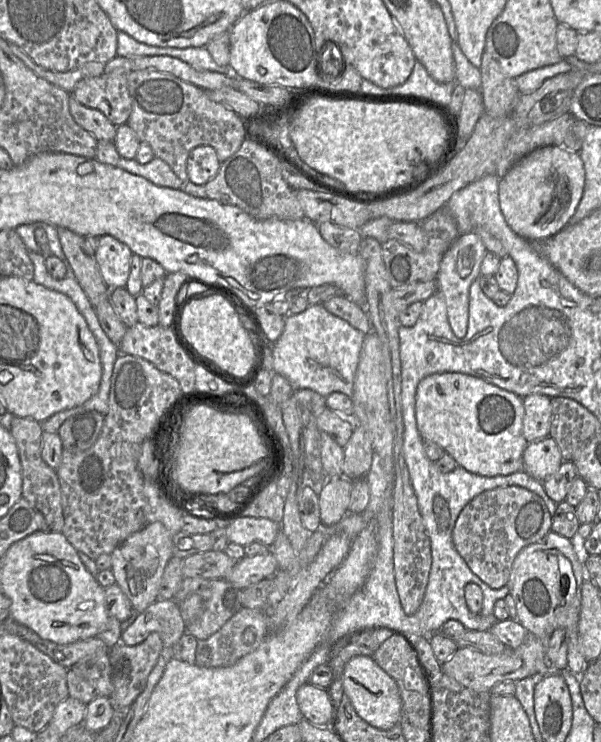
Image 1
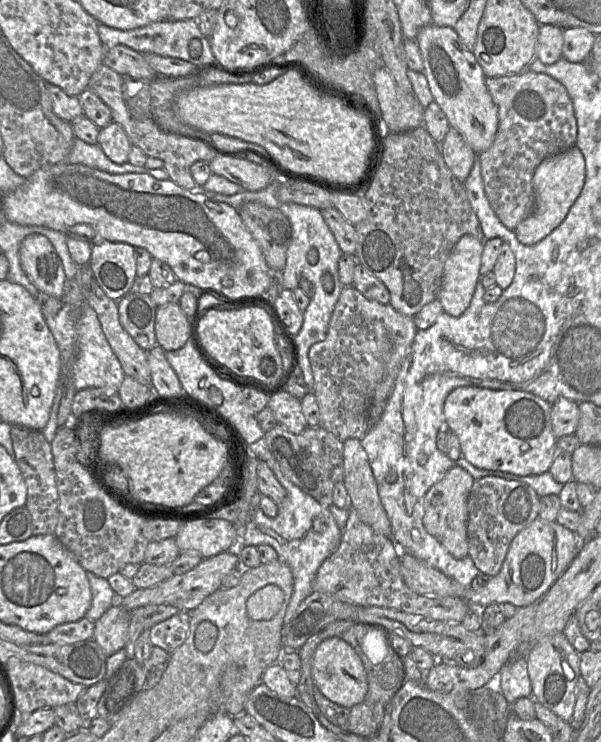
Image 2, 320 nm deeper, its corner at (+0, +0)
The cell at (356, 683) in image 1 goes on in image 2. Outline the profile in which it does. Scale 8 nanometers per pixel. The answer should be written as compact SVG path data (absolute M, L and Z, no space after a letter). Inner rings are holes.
M340 637L322 641L312 659L311 676L314 686L330 701L351 708L363 702L368 691L367 674L356 651Z

